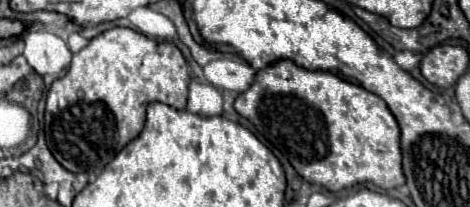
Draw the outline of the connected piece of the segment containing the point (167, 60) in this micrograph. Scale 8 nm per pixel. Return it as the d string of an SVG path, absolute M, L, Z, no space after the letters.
M112 28L92 38L90 44L74 54L68 72L54 80L46 96L46 142L54 158L70 172L102 170L118 150L134 140L146 122L146 106L150 102L162 102L172 108L186 108L188 98L188 64L182 52L172 42L160 42L148 38L132 28Z

